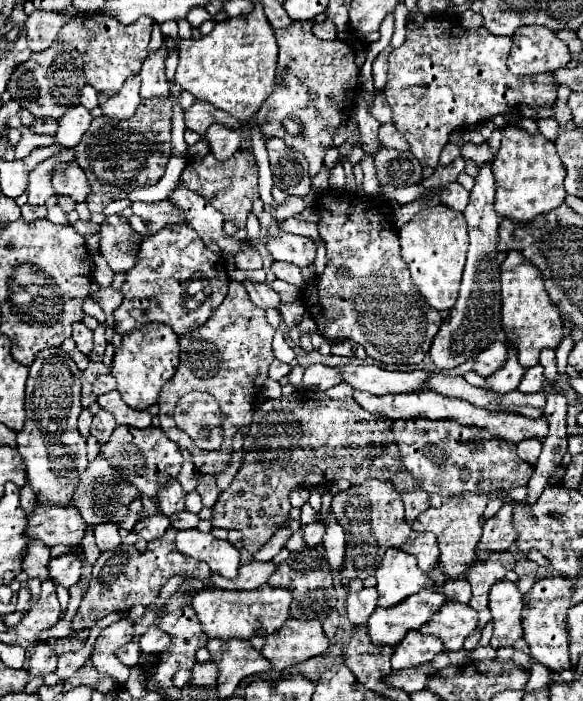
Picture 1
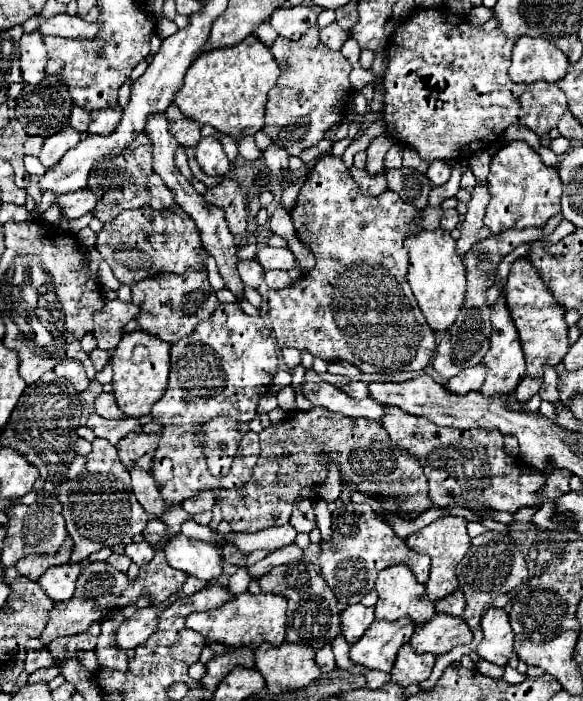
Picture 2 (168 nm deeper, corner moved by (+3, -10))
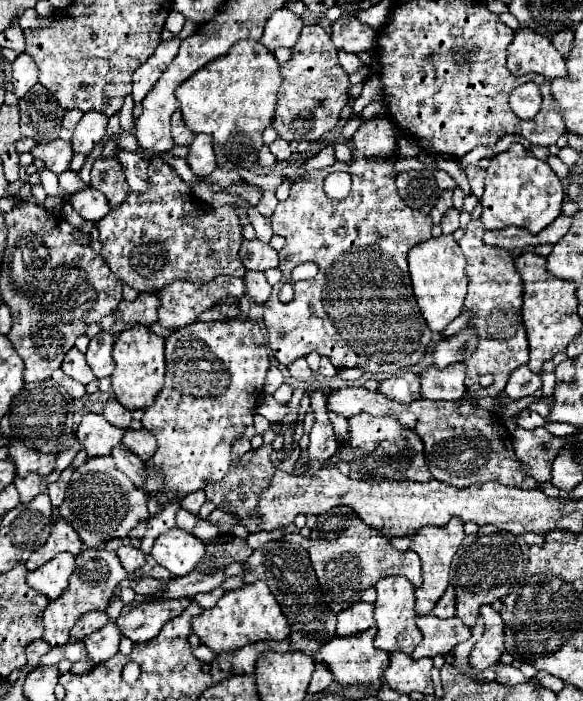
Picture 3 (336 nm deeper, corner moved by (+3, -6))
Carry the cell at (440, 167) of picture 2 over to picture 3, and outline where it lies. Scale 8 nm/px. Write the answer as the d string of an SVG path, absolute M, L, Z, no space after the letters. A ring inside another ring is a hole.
M435 167L435 169L433 169L433 175L435 175L435 179L437 179L437 185L439 185L441 189L455 189L455 187L457 187L457 183L453 181L453 177L451 177L449 173L445 173L443 169Z

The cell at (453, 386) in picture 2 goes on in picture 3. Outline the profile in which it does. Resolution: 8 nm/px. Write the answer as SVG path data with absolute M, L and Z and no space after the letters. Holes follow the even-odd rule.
M455 363L447 369L429 367L421 375L423 397L433 399L433 401L463 399L463 395L467 393L465 379L467 379L467 365L465 363Z

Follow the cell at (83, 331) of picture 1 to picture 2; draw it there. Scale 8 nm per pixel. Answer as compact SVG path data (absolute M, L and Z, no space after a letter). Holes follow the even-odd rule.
M73 341L73 343L67 347L67 357L69 357L69 359L77 359L77 361L81 361L83 367L85 367L85 371L87 371L89 381L95 379L95 367L93 367L89 355L81 349L81 343L79 343L79 341Z

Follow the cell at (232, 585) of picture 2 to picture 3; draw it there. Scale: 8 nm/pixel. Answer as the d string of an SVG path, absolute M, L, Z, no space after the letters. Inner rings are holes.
M217 587L217 589L209 591L209 593L199 593L199 595L197 595L197 597L193 597L193 599L195 599L195 601L199 601L199 605L203 605L205 609L211 609L211 605L215 605L215 603L217 603L217 599L219 599L223 593L225 593L225 589Z

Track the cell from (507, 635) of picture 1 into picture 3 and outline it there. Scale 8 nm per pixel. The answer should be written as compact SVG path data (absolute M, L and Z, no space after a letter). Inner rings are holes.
M483 605L479 609L479 613L483 615L483 621L485 621L485 633L473 647L469 661L471 661L471 665L475 665L477 669L483 671L483 669L493 667L505 651L505 647L503 647L505 625L503 625L501 615L491 605Z

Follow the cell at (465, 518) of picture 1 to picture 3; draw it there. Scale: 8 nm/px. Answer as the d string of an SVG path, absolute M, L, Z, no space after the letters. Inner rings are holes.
M451 519L445 527L425 527L423 531L417 531L415 535L399 537L399 539L391 541L391 545L395 549L399 549L399 551L411 549L411 551L419 553L419 557L421 557L421 563L423 563L423 585L415 591L415 597L417 597L415 609L419 611L419 615L431 613L431 609L435 607L435 603L441 599L441 595L449 587L451 559L457 553L463 537L465 537L465 533L463 533L463 521L461 519Z

